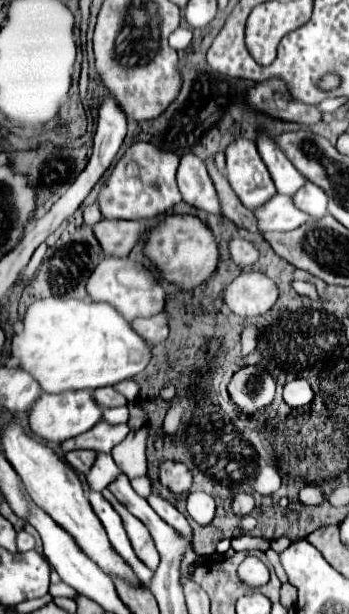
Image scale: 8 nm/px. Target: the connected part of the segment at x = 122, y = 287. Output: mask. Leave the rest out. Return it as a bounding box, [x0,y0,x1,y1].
[87,258,165,322]

